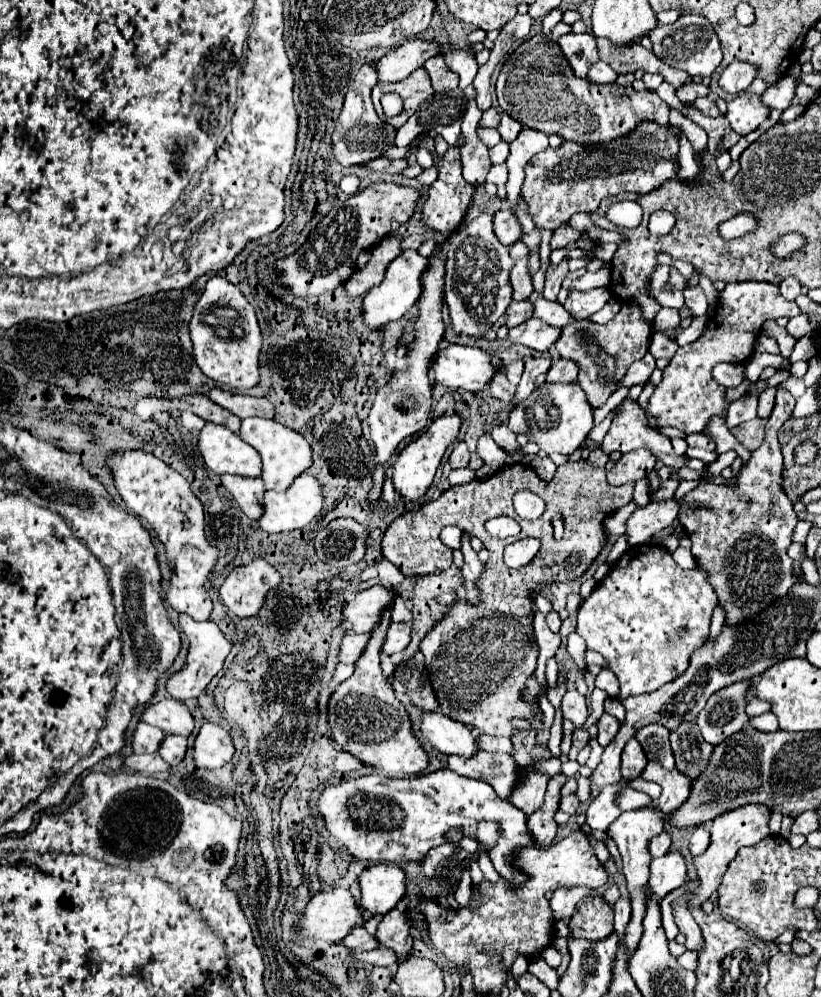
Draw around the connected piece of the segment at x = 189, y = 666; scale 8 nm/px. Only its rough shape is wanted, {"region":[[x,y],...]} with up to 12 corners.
{"region":[[181,614],[185,668],[169,678],[175,700],[197,698],[223,668],[231,644],[215,622]]}

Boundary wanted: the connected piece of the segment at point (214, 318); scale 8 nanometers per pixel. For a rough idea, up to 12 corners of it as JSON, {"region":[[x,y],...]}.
{"region":[[215,276],[193,312],[195,362],[259,384],[263,334],[239,288]]}

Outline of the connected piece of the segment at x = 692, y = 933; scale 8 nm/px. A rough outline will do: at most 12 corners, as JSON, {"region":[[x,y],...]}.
{"region":[[685,906],[673,908],[679,932],[685,948],[699,952],[701,930]]}

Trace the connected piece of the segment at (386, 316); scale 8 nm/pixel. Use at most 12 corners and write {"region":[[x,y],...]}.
{"region":[[405,250],[363,298],[373,330],[399,320],[421,296],[429,260]]}

